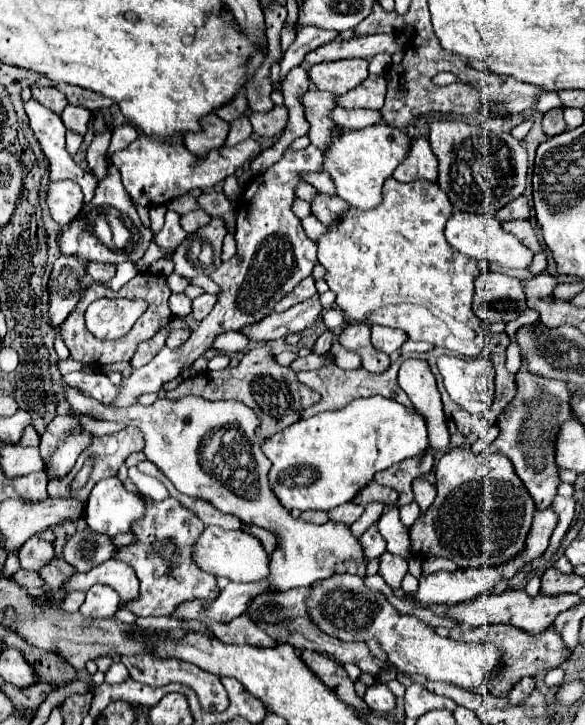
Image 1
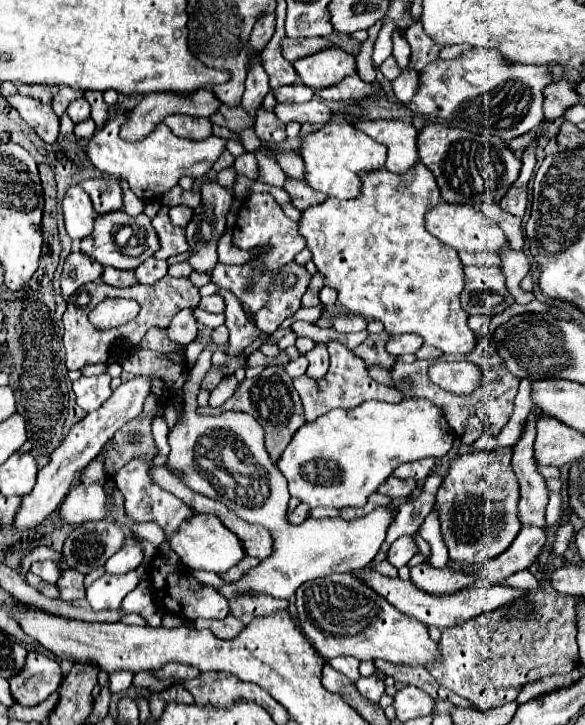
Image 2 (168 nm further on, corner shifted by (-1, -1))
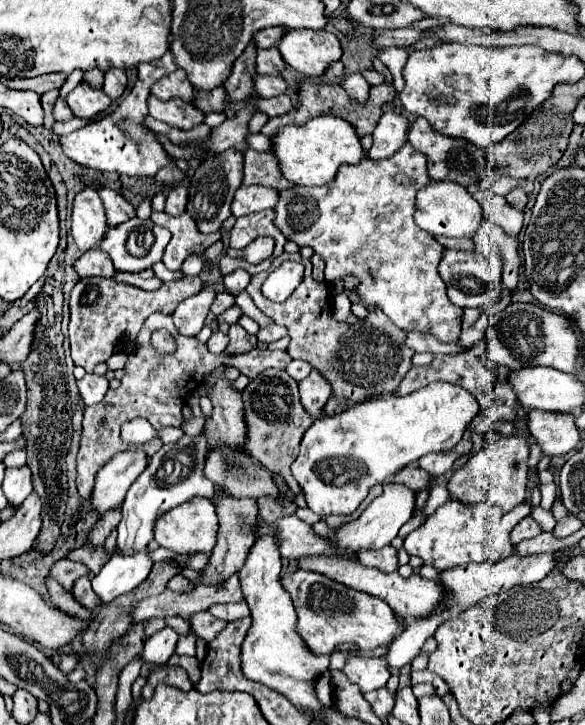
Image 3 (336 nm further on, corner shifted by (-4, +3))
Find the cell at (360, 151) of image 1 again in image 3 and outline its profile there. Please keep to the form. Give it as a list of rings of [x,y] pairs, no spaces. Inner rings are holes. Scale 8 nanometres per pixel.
[[[320,115],[304,125],[280,127],[272,137],[272,155],[278,159],[282,175],[296,185],[324,185],[332,183],[342,163],[360,163],[362,145],[352,125],[340,117]]]

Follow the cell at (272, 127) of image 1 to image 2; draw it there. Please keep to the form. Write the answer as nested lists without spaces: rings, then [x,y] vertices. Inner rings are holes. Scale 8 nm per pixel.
[[[221,105],[221,111],[217,111],[217,115],[211,115],[211,121],[215,125],[221,125],[221,127],[227,127],[231,131],[237,131],[237,133],[243,133],[245,129],[251,129],[255,125],[255,119],[241,107],[227,107],[227,105]]]

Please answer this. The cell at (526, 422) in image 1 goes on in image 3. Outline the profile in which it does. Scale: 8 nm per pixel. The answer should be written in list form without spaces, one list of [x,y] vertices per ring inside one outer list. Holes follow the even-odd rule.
[[[526,517],[526,519],[522,519],[522,521],[512,529],[510,541],[512,541],[512,545],[516,547],[520,541],[530,539],[530,537],[536,537],[538,533],[540,533],[540,525],[538,525],[532,517]]]

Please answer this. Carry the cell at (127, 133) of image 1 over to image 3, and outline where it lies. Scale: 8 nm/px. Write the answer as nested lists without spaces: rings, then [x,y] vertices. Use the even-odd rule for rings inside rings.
[[[174,71],[172,75],[166,75],[162,79],[158,79],[154,83],[154,87],[150,89],[152,95],[156,95],[158,99],[166,101],[166,99],[172,99],[172,97],[180,97],[184,101],[192,101],[192,95],[194,95],[194,87],[192,83],[188,83],[188,77],[184,75],[184,71]]]

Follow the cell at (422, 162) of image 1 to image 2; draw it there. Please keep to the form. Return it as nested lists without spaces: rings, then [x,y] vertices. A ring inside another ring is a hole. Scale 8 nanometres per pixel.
[[[361,121],[355,123],[355,129],[371,135],[379,143],[383,143],[389,151],[389,159],[385,163],[385,169],[391,173],[405,173],[413,169],[419,163],[417,153],[417,131],[411,123],[403,121]]]

